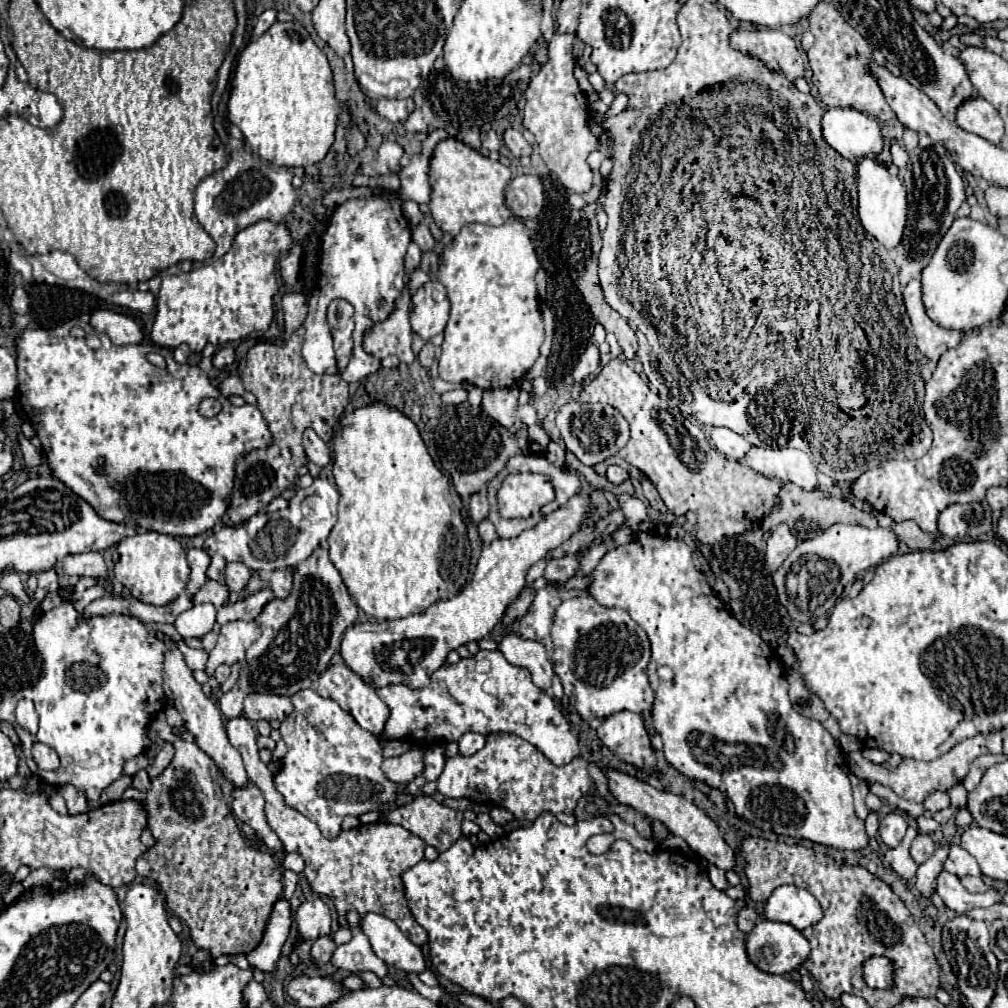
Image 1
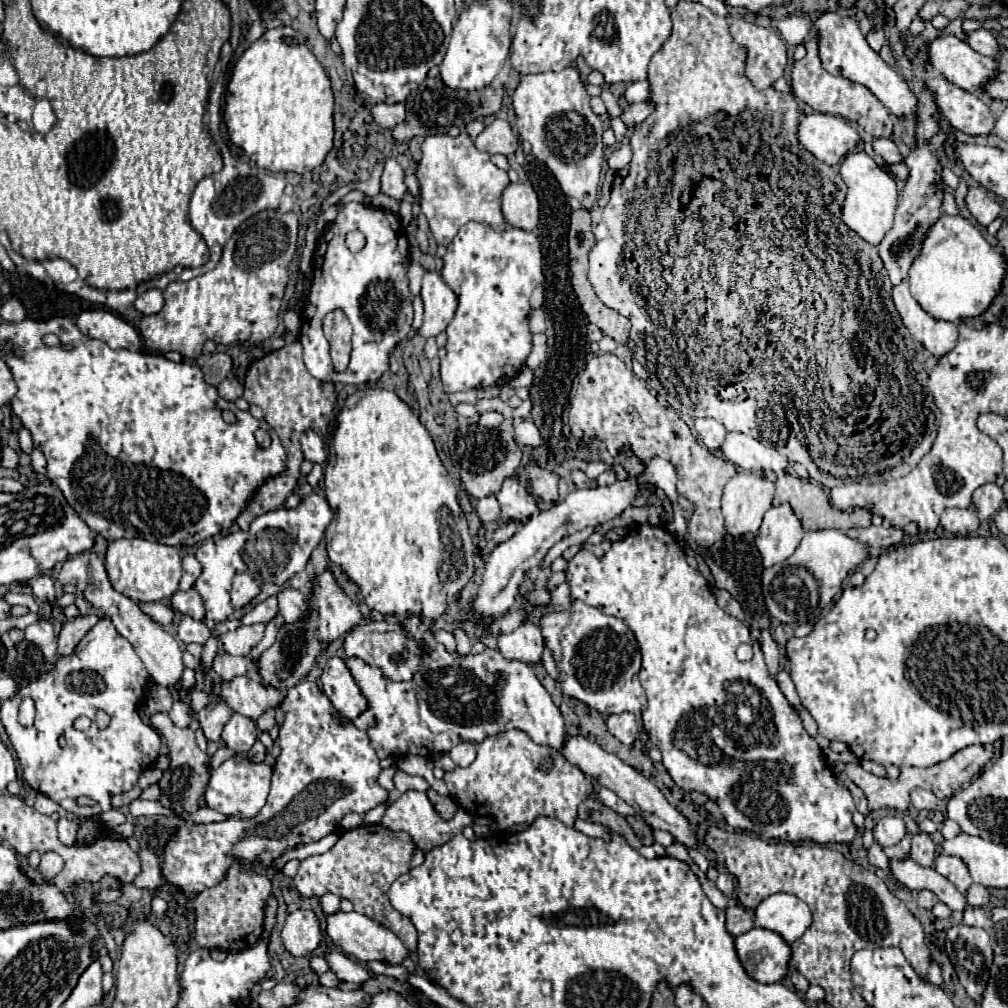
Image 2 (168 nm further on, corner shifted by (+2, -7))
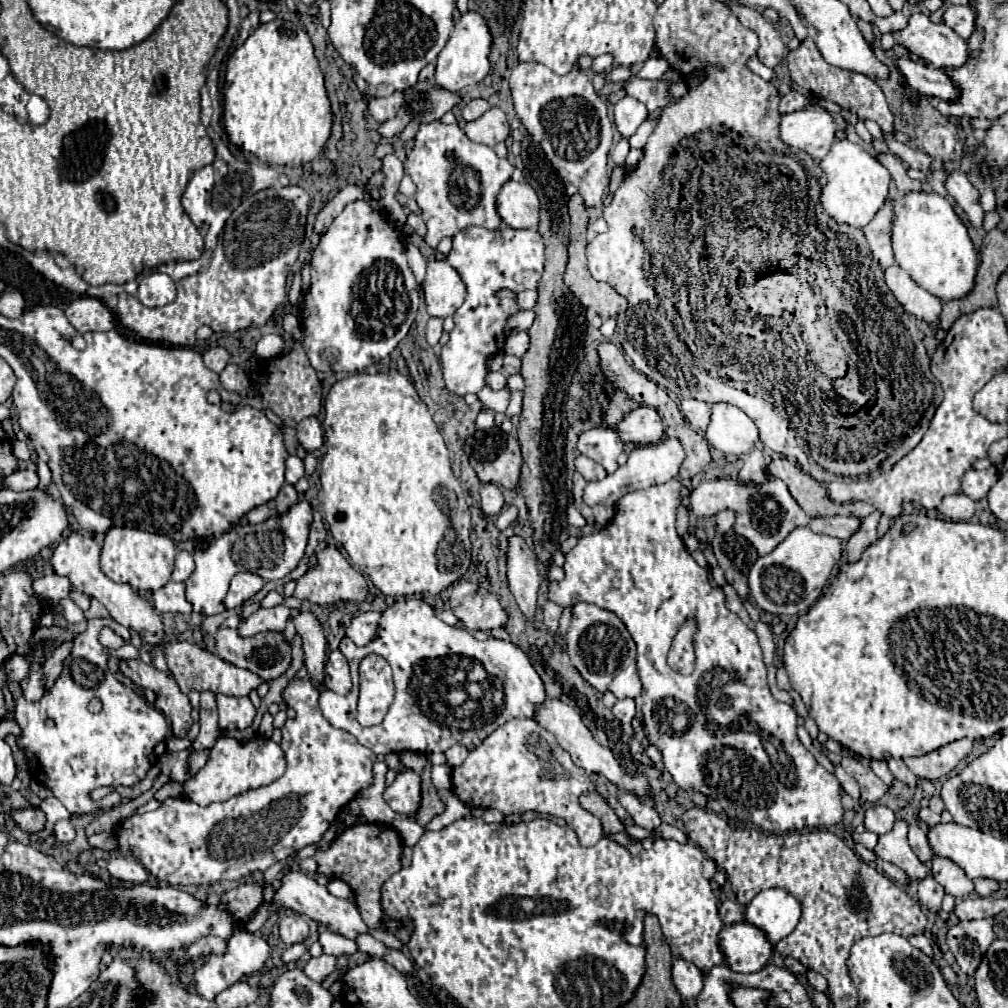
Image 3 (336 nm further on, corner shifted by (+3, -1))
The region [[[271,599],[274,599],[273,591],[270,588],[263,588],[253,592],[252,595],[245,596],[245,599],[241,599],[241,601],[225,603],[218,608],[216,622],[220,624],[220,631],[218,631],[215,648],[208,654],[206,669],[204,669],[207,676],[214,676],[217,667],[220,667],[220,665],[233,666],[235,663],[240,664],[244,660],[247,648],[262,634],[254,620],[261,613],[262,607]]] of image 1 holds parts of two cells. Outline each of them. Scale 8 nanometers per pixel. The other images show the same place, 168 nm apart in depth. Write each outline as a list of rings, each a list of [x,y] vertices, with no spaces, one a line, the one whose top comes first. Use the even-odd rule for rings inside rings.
[[[263,588],[252,595],[245,596],[241,601],[235,603],[225,603],[218,608],[216,614],[216,622],[220,625],[229,621],[254,621],[262,611],[262,607],[271,599],[274,599],[274,593],[270,588]]]
[[[229,621],[220,625],[218,639],[215,648],[208,654],[206,669],[207,676],[214,676],[217,667],[220,665],[233,666],[240,664],[252,645],[260,636],[258,625],[254,621]]]

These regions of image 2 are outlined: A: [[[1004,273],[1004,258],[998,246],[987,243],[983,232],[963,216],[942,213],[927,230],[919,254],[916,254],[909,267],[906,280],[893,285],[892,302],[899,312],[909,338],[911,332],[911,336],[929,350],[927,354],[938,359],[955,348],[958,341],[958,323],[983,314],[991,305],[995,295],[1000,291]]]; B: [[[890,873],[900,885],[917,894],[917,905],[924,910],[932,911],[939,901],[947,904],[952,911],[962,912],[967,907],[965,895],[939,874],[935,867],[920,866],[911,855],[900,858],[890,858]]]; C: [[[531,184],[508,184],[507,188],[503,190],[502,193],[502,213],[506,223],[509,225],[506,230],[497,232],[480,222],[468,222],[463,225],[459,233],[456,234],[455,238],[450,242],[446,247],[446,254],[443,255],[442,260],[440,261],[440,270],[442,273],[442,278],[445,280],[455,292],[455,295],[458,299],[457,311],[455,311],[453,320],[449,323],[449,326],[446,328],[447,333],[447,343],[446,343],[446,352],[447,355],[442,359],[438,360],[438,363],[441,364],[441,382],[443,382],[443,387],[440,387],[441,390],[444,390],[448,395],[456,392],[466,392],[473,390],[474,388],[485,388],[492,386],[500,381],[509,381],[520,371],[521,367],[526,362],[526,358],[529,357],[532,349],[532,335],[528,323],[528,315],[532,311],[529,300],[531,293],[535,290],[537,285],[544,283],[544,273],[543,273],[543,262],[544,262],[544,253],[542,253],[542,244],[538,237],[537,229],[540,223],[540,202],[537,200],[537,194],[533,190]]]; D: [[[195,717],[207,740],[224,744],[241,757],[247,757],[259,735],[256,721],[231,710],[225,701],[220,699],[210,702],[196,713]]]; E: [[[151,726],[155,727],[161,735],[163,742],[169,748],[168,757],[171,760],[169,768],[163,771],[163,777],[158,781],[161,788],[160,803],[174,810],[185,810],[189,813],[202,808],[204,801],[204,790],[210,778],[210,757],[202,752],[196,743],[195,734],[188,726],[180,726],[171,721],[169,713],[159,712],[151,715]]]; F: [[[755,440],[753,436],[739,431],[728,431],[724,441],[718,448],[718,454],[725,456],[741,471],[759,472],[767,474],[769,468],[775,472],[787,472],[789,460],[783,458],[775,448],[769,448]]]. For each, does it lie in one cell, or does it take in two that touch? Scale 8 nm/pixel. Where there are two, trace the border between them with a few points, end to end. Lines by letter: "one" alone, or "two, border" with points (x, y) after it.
A: two, border (906, 279), (912, 297), (927, 312), (934, 317), (957, 323)
B: two, border (917, 894), (922, 889), (929, 889), (940, 900)
C: two, border (509, 226), (523, 229), (536, 231)
D: two, border (233, 710), (222, 727), (221, 742)
E: one
F: one

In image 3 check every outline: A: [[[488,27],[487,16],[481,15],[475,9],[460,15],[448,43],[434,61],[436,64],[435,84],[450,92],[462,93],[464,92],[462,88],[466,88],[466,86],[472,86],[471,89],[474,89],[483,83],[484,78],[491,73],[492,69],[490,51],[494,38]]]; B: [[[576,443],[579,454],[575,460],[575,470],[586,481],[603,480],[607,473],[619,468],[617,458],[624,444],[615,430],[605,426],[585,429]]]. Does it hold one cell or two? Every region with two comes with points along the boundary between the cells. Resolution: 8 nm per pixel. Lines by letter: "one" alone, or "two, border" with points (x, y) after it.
A: one
B: two, border (579, 454), (586, 455), (597, 461), (606, 473)

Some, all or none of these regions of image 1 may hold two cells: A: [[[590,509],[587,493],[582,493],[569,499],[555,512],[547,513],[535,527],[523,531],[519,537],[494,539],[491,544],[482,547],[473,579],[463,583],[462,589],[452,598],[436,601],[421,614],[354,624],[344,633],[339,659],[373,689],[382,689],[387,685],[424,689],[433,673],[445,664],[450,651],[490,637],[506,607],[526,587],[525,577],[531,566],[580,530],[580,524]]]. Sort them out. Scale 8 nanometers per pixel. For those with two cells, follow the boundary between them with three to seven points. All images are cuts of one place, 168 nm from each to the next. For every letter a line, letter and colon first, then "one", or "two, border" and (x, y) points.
A: one

